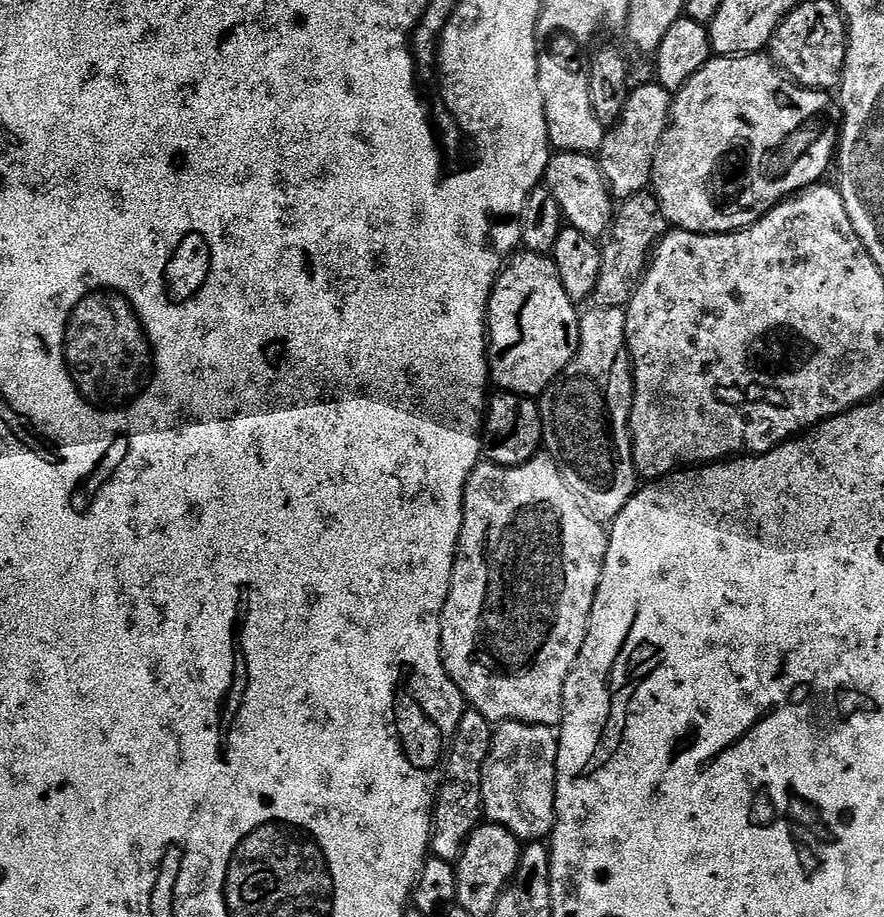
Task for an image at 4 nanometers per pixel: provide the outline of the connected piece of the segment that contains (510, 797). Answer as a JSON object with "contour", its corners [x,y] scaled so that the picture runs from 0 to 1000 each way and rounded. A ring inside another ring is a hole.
{"contour":[[[571,785],[558,797],[557,812],[544,840],[545,885],[555,897],[575,903],[589,918],[614,917],[629,902],[629,823],[631,798],[619,790]]]}

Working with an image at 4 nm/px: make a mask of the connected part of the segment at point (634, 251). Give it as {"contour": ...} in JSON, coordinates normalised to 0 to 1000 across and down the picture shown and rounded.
{"contour":[[[715,212],[712,215],[702,227],[700,224],[681,266],[680,297],[672,320],[672,332],[676,336],[706,336],[709,333],[733,291],[735,276],[758,249],[741,213]]]}

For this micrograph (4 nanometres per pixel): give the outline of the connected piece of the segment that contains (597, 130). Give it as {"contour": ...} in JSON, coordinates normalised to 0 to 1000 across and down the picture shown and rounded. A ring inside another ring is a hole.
{"contour":[[[615,60],[610,62],[606,84],[611,100],[615,104],[621,154],[626,158],[635,157],[632,160],[644,166],[674,168],[676,164],[680,165],[683,161],[686,135],[674,126],[666,84],[660,77],[650,79],[645,71]]]}

